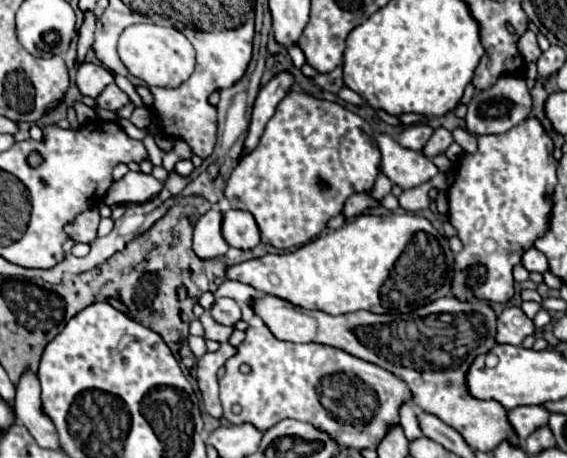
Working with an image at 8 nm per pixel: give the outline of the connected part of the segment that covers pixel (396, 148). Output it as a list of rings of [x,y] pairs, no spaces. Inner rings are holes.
[[[379,134],[377,144],[383,156],[381,172],[403,190],[415,188],[439,174],[439,168],[423,152],[409,152],[387,134]]]

